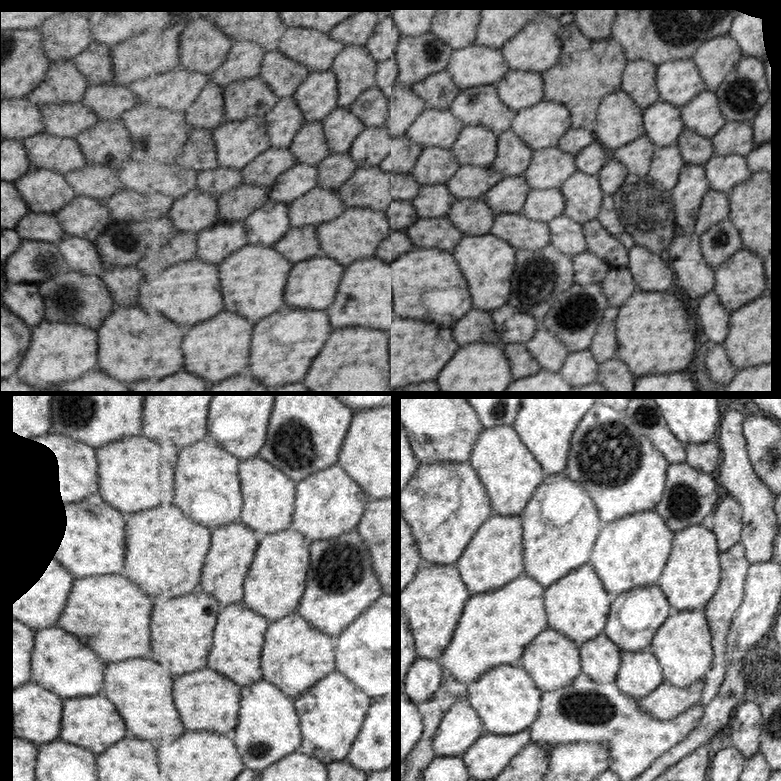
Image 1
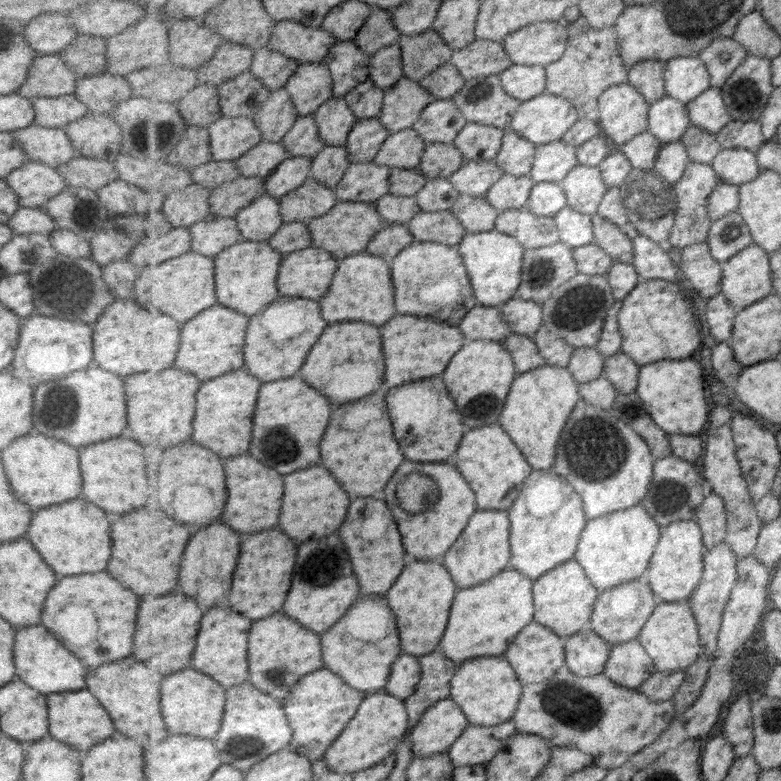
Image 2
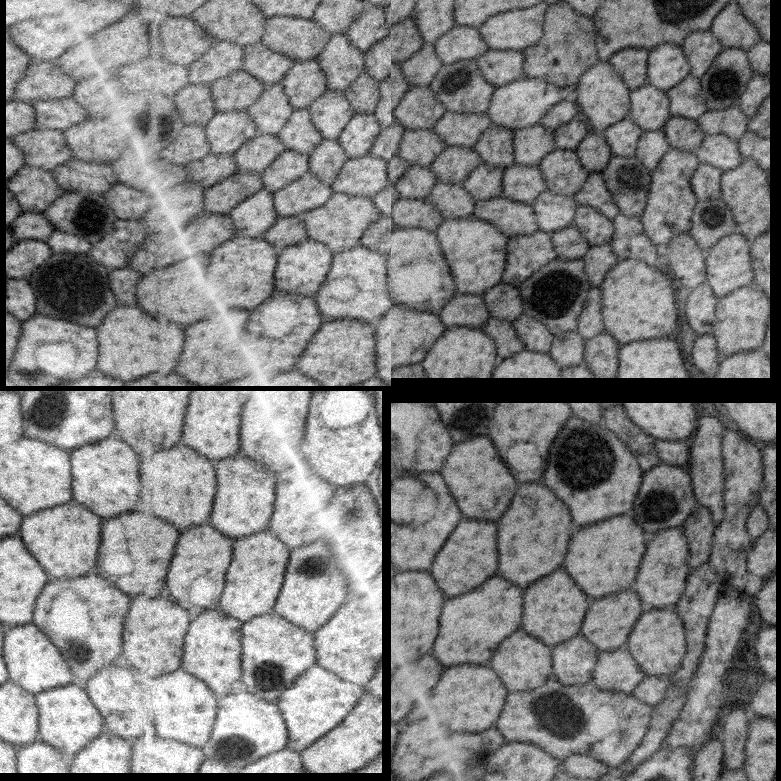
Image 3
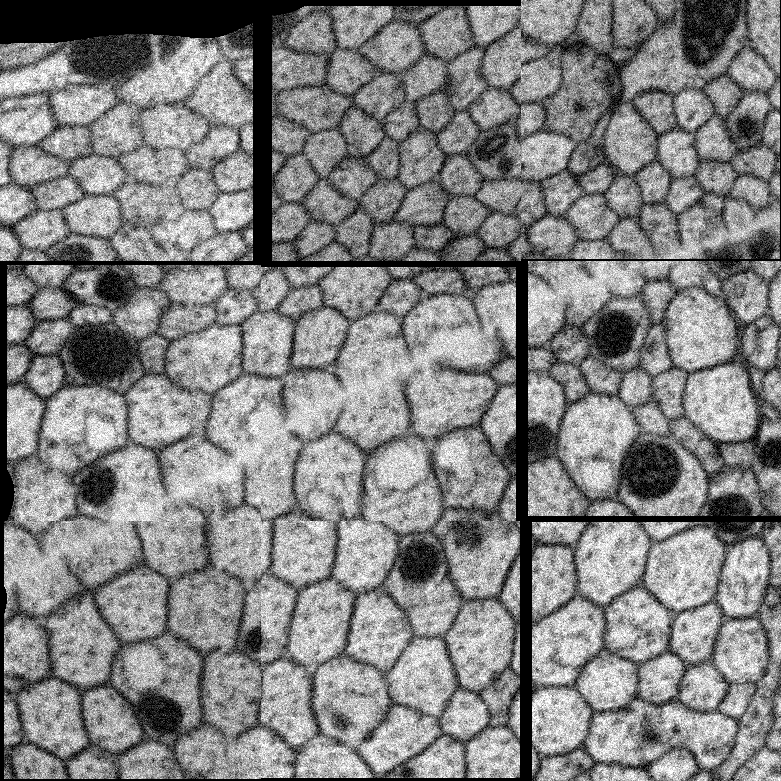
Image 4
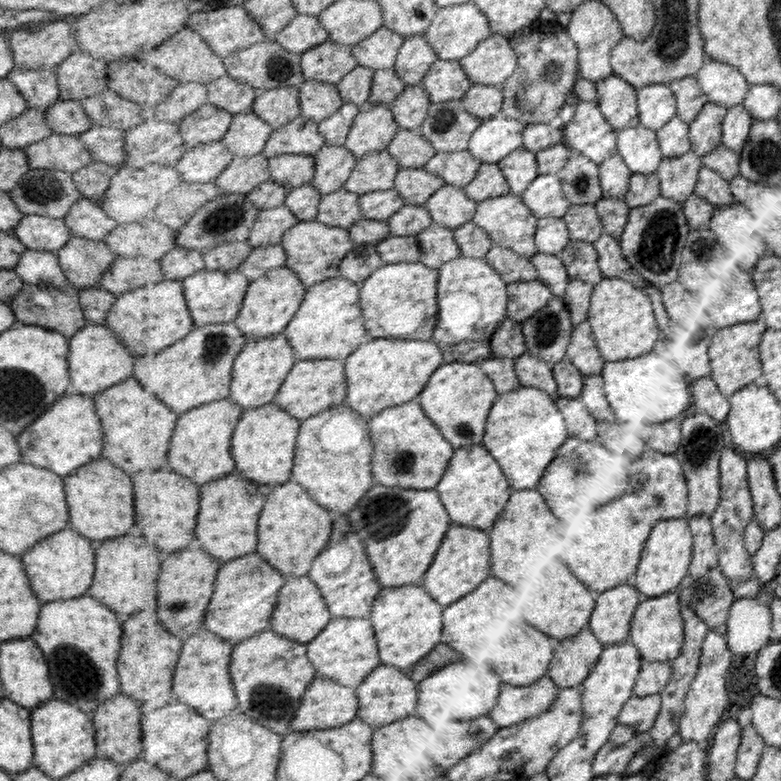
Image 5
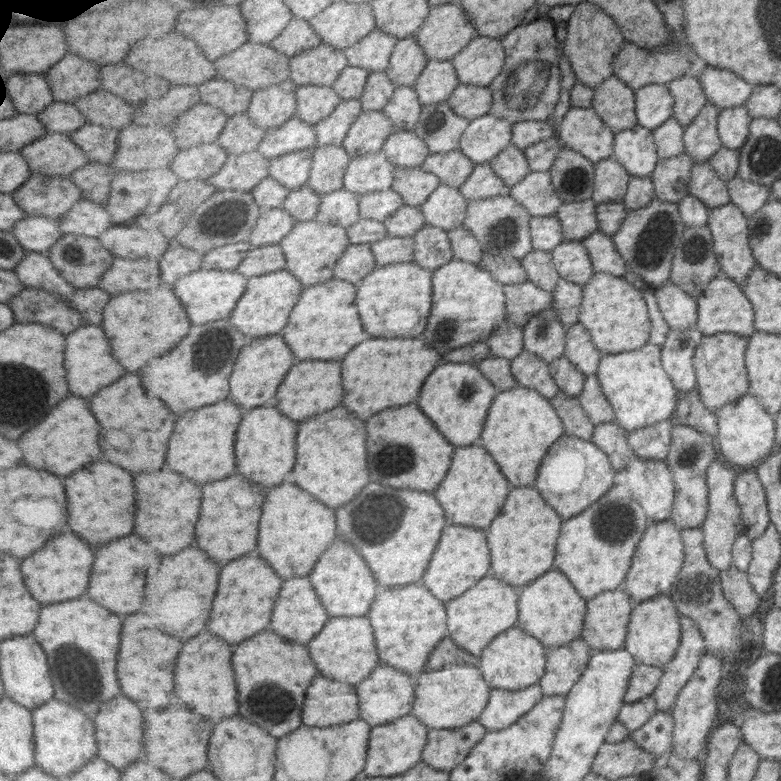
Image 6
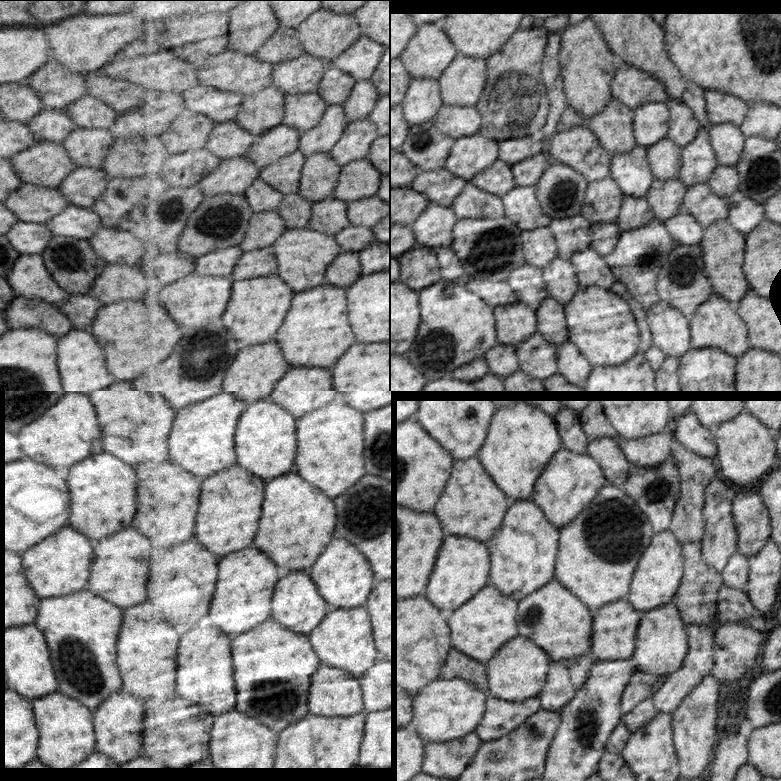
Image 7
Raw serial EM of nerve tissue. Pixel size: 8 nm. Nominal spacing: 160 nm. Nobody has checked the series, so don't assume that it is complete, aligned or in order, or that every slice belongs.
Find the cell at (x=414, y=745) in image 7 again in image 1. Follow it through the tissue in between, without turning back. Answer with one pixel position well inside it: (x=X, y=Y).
(x=463, y=727)

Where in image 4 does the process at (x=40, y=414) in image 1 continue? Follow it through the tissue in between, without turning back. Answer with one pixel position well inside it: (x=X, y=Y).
(x=43, y=499)

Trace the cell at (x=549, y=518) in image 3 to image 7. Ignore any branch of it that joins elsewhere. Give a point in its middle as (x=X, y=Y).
(x=527, y=517)

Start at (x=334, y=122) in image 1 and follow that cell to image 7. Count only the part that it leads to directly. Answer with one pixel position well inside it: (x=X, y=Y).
(x=283, y=140)

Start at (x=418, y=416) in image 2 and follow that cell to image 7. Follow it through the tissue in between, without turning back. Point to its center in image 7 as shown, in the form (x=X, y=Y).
(x=407, y=466)

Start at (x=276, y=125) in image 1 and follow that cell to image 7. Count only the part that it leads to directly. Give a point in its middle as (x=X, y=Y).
(x=230, y=140)

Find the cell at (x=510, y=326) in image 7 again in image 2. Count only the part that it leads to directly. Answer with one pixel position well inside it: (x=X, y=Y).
(x=546, y=268)

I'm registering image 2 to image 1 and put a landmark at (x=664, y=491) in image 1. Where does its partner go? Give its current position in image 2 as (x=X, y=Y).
(x=654, y=483)

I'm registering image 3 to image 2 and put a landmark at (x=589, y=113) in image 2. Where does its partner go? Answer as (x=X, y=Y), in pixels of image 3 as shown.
(x=575, y=95)

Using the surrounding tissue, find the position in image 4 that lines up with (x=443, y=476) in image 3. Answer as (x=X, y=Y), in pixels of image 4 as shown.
(x=504, y=505)

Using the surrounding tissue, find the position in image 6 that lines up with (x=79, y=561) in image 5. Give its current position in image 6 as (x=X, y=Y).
(x=82, y=556)

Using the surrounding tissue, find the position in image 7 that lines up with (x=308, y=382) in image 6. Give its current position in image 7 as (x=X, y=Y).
(x=306, y=383)

